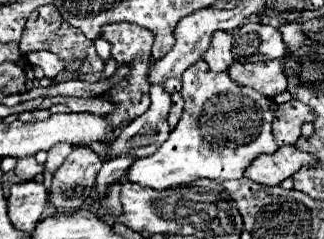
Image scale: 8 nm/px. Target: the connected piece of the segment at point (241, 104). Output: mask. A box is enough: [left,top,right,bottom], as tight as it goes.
[128,59,278,189]

